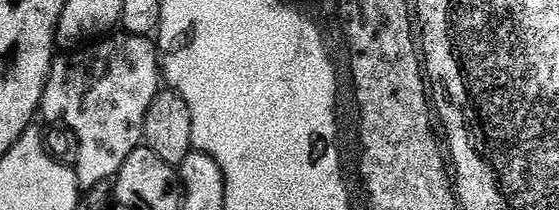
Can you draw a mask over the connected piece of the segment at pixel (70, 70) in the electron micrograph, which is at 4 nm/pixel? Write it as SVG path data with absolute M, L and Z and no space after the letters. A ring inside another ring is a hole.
M118 32L77 52L63 54L66 54L63 58L55 57L50 63L50 73L46 75L46 82L42 87L41 117L46 117L47 123L66 127L76 136L76 169L78 183L82 188L98 186L106 181L109 183L117 175L124 160L128 160L130 153L143 141L142 124L146 119L146 112L160 92L160 67L157 64L155 43L140 34Z

